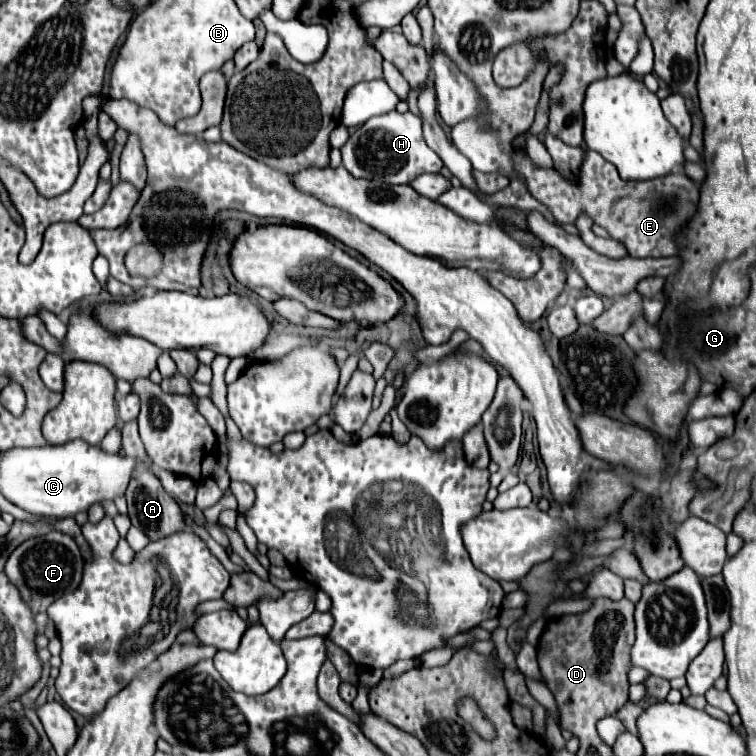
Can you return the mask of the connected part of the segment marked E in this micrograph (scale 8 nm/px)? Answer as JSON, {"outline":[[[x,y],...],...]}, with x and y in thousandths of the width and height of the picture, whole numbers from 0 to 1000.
{"outline":[[[692,198],[679,201],[679,214],[681,214],[681,225],[679,225],[676,235],[681,235],[684,230],[692,230],[692,235],[697,238],[700,254],[716,270],[726,272],[726,278],[731,280],[731,286],[739,294],[755,296],[769,280],[776,280],[787,296],[800,302],[806,307],[806,312],[811,317],[821,320],[829,328],[832,339],[840,339],[840,341],[856,341],[864,336],[864,331],[866,331],[866,341],[893,339],[896,336],[896,325],[890,320],[893,307],[911,294],[911,288],[919,283],[922,267],[925,267],[925,249],[903,228],[888,228],[888,233],[874,233],[866,238],[821,238],[816,222],[808,214],[803,214],[798,206],[792,206],[790,201],[782,201],[782,198],[776,198],[776,206],[774,206],[774,214],[769,220],[763,238],[747,238],[734,222],[724,222],[724,225],[710,222]]]}

